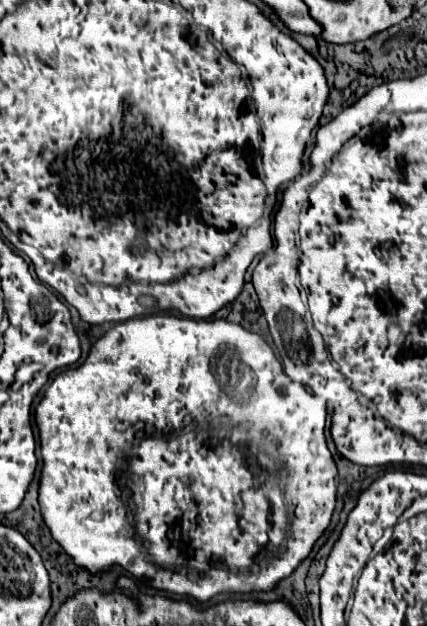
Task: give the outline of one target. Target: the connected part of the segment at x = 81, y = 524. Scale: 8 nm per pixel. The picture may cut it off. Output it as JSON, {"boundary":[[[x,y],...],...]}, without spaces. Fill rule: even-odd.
{"boundary":[[[161,312],[161,314],[151,314],[151,316],[143,316],[143,318],[131,318],[131,320],[127,320],[127,322],[121,322],[121,324],[115,324],[113,328],[109,328],[93,346],[91,346],[91,350],[89,350],[89,356],[87,356],[87,360],[81,364],[81,366],[75,366],[75,368],[69,368],[69,370],[63,370],[63,372],[59,372],[57,376],[55,376],[55,380],[47,386],[47,390],[45,390],[45,394],[43,394],[43,398],[41,398],[41,402],[35,406],[35,422],[37,422],[37,428],[39,428],[39,438],[41,438],[41,456],[43,456],[43,470],[41,470],[41,482],[39,482],[39,506],[41,506],[41,516],[43,516],[43,522],[45,522],[45,526],[49,528],[49,532],[51,532],[51,538],[65,550],[65,554],[73,560],[73,564],[75,566],[79,566],[79,568],[85,568],[89,574],[99,574],[99,572],[107,572],[107,570],[111,570],[111,568],[115,568],[115,566],[119,566],[127,576],[131,576],[131,578],[137,578],[137,580],[143,580],[145,584],[149,584],[151,588],[157,588],[157,590],[165,590],[165,592],[173,592],[173,594],[181,594],[181,596],[189,596],[189,598],[193,598],[193,600],[197,600],[199,604],[203,604],[203,602],[209,602],[213,596],[217,596],[217,594],[223,594],[223,592],[227,592],[227,594],[247,594],[247,592],[267,592],[267,590],[271,590],[271,588],[275,588],[277,584],[279,584],[279,580],[283,580],[285,576],[287,576],[287,572],[291,572],[301,560],[305,560],[307,558],[307,554],[309,554],[309,550],[313,548],[313,544],[321,538],[321,534],[329,528],[329,524],[331,524],[331,518],[333,518],[333,510],[335,510],[335,500],[337,500],[337,464],[335,464],[335,460],[333,460],[333,454],[329,452],[329,448],[327,448],[327,440],[325,440],[325,418],[327,418],[327,404],[323,402],[323,400],[319,400],[317,396],[313,396],[313,394],[309,394],[304,386],[293,382],[290,378],[285,374],[283,366],[281,366],[281,362],[277,360],[277,356],[273,354],[273,350],[271,350],[271,346],[259,336],[259,334],[255,334],[255,332],[251,332],[251,330],[247,330],[247,328],[243,328],[241,324],[235,324],[235,322],[229,322],[229,320],[223,320],[223,318],[219,318],[219,320],[197,320],[197,318],[185,318],[185,316],[177,316],[177,314],[169,314],[169,312]],[[215,420],[226,420],[227,422],[231,422],[233,426],[247,426],[249,430],[255,430],[255,432],[259,432],[259,430],[267,430],[269,432],[269,440],[279,440],[281,442],[281,454],[283,454],[283,458],[285,458],[285,462],[287,462],[287,468],[289,468],[289,472],[291,472],[291,476],[289,476],[289,480],[287,480],[287,490],[285,490],[285,498],[283,498],[283,488],[281,488],[281,478],[287,478],[287,474],[283,472],[285,470],[285,462],[283,462],[283,458],[281,458],[281,454],[279,454],[279,442],[265,442],[265,434],[263,434],[263,438],[259,438],[259,440],[253,440],[253,442],[245,442],[245,440],[241,440],[241,436],[239,436],[239,428],[233,428],[233,426],[229,426],[229,424],[213,424]],[[125,456],[127,456],[127,462],[125,462],[125,468],[123,468],[123,474],[125,474],[125,480],[123,482],[119,482],[119,486],[121,488],[127,488],[127,490],[131,490],[131,494],[129,492],[123,492],[123,496],[119,496],[119,488],[115,488],[115,476],[119,476],[119,468],[121,468],[121,464],[123,464],[123,460],[125,460]],[[131,508],[135,510],[135,514],[133,514],[133,522],[135,522],[135,532],[137,532],[137,538],[143,542],[143,544],[147,544],[147,548],[149,548],[149,560],[147,560],[147,554],[145,554],[145,550],[143,550],[143,546],[141,546],[141,542],[139,540],[135,540],[133,538],[133,534],[131,534],[131,530],[133,530],[133,524],[131,524]],[[265,550],[269,550],[269,556],[271,556],[271,560],[269,560],[269,564],[263,564],[261,568],[257,568],[257,564],[259,564],[259,558],[265,554]]]}

